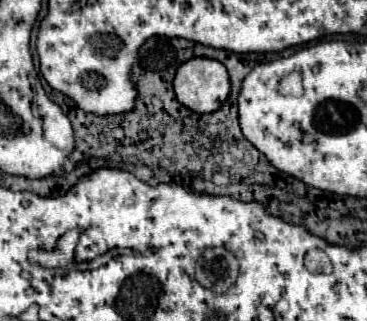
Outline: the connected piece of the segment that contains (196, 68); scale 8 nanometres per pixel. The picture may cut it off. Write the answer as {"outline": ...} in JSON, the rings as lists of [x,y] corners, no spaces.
{"outline":[[[195,57],[183,63],[175,75],[177,101],[195,113],[213,113],[229,97],[231,83],[223,63]]]}

